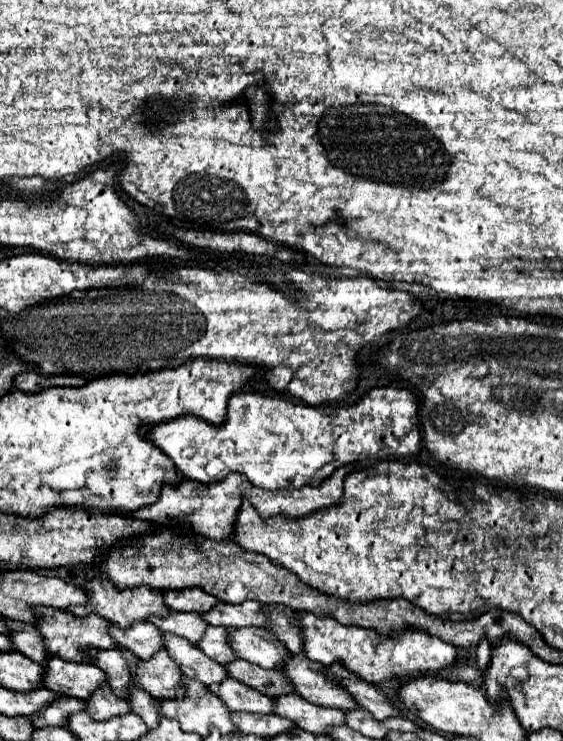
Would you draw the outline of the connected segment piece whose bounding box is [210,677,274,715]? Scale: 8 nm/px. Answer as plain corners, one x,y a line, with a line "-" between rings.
226,679
222,683
210,685
212,693
216,693
232,711
248,711
248,713
274,713
274,699
252,689
236,679

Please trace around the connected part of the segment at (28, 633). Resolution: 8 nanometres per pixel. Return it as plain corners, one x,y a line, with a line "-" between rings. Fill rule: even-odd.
8,619
8,627
12,629
10,637
12,637
12,643
16,645
16,651
24,653
26,657
30,657
40,665
48,663
48,649
44,645
44,637
34,625

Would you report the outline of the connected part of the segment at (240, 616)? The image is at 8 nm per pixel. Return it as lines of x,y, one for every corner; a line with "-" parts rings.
244,601
238,605
230,603
218,603
212,613
204,613
202,617
210,625
222,625
226,629
238,629
238,627
266,627
268,625
268,613
262,611
264,605
258,601

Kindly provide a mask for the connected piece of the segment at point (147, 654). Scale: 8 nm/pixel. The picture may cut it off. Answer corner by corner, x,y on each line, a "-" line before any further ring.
140,621
140,625
132,625
128,629
112,627
112,639
116,639
120,647
130,649
144,661
164,649
164,633
148,621

